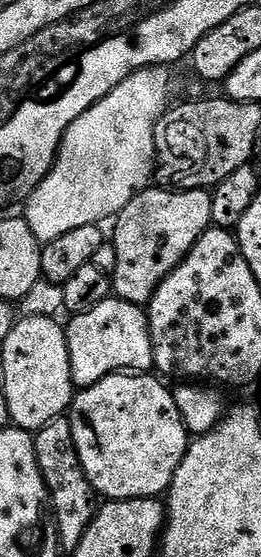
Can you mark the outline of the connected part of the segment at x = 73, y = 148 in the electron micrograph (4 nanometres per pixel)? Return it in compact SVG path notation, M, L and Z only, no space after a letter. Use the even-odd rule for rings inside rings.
M151 67L133 73L69 125L50 173L33 190L24 205L25 219L39 242L46 244L77 227L101 224L108 218L111 220L137 194L151 186L157 160L154 129L170 105L172 81L169 73L164 67Z

